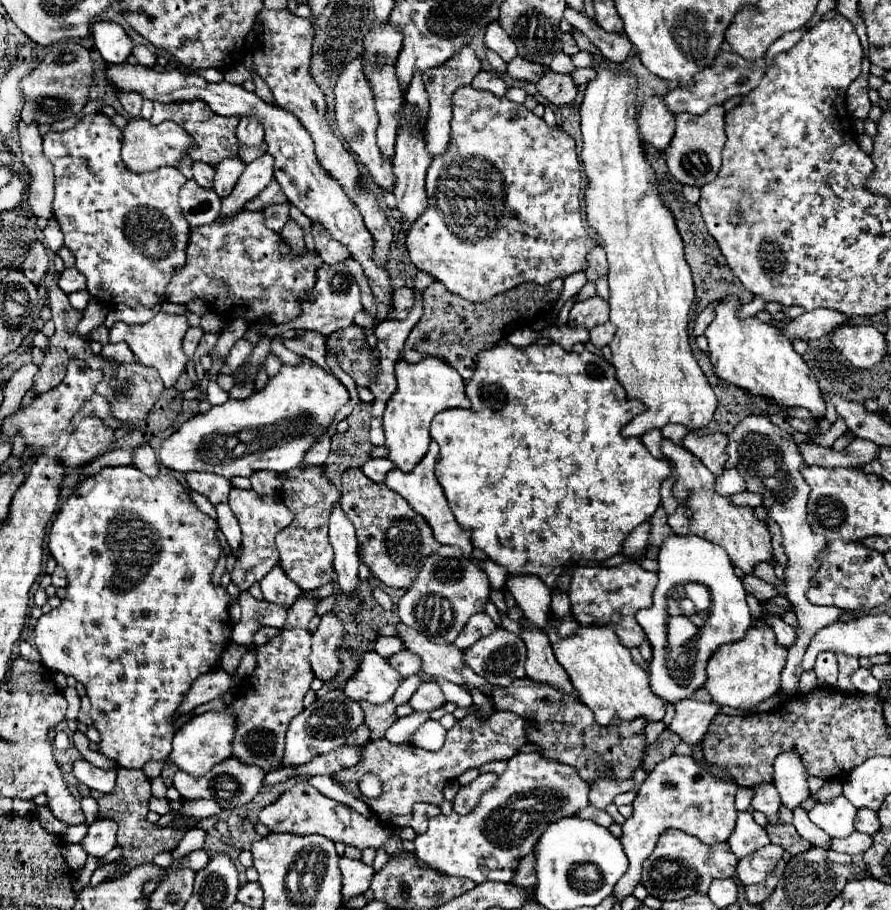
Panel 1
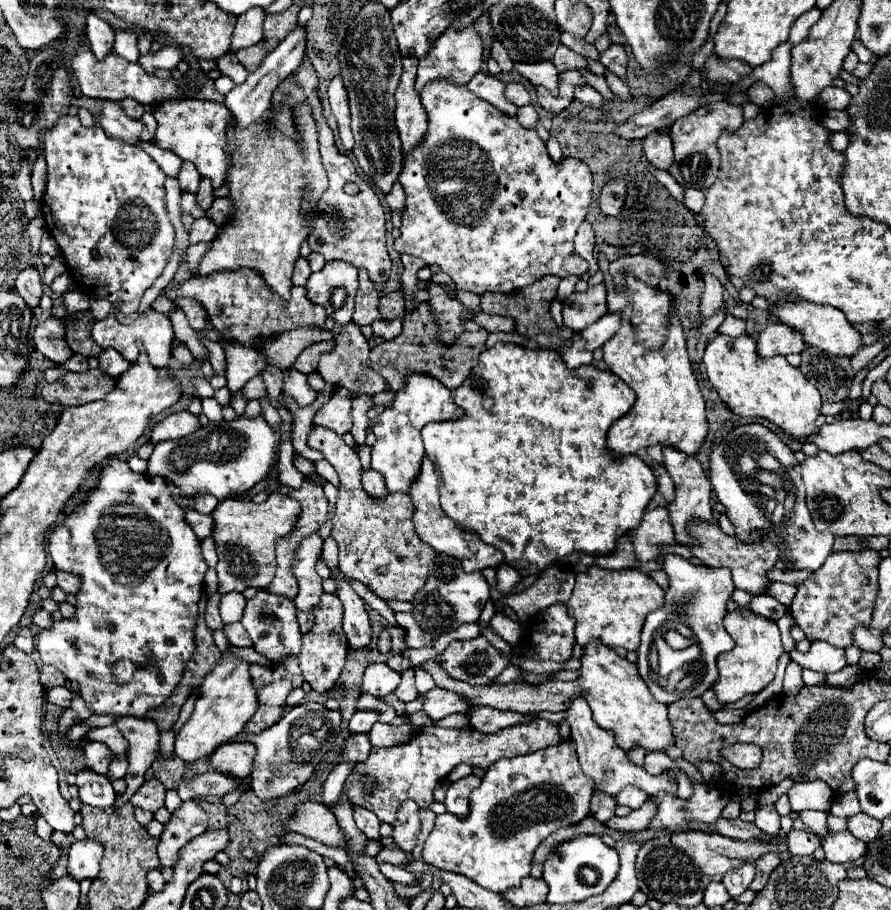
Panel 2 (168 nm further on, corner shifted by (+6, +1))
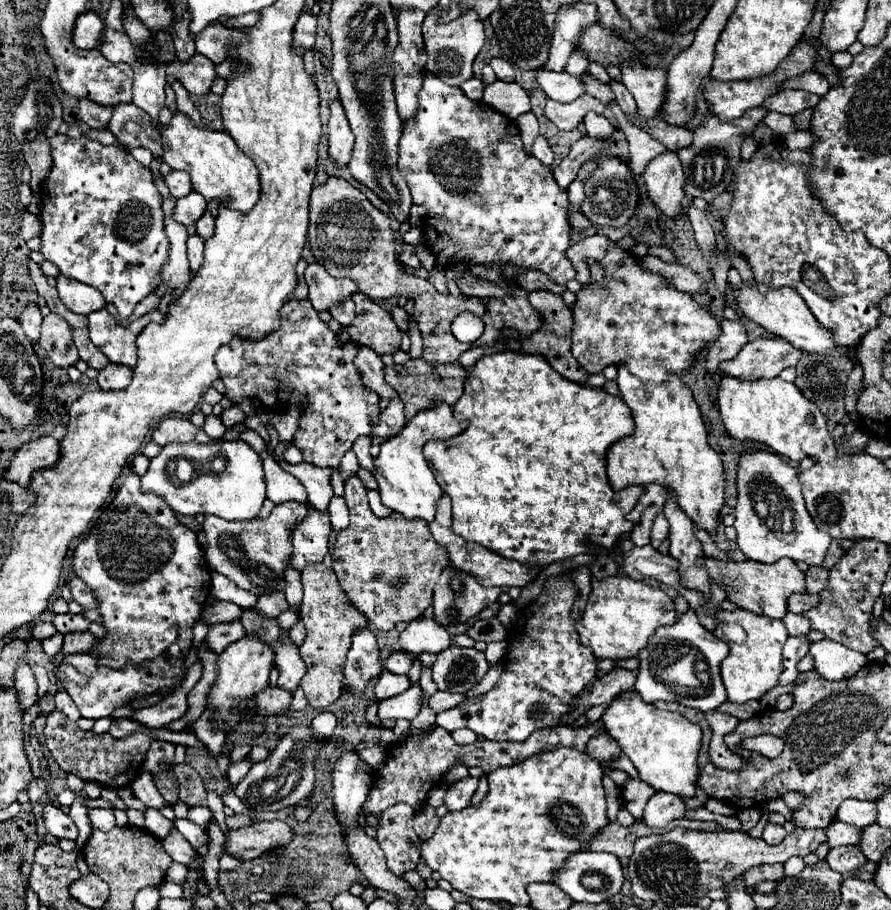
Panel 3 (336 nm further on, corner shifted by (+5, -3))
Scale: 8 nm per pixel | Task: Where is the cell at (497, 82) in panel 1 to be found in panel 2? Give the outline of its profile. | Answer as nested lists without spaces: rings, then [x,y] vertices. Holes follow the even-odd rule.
[[[478,72],[470,82],[468,88],[482,100],[488,100],[492,106],[496,106],[500,112],[514,116],[516,114],[516,106],[512,106],[506,96],[504,96],[504,82],[500,82],[498,78],[486,74],[486,72]]]

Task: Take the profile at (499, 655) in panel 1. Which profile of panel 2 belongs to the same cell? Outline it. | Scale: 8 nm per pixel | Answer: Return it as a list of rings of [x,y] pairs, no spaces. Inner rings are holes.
[[[478,636],[474,640],[454,640],[440,654],[440,666],[454,680],[482,686],[496,678],[508,666],[508,660],[484,636]]]

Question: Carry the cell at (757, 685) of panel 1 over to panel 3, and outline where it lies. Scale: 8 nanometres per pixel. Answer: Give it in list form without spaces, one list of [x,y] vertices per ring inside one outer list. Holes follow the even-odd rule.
[[[745,610],[719,612],[719,624],[715,628],[715,634],[719,636],[719,639],[725,640],[731,648],[729,656],[721,662],[721,676],[723,676],[723,684],[725,684],[729,702],[745,704],[747,700],[757,700],[777,684],[777,678],[783,670],[781,652],[787,640],[787,630],[781,620],[773,620],[769,616],[757,616]],[[725,623],[739,625],[746,633],[745,641],[740,643],[726,641],[722,630]]]

